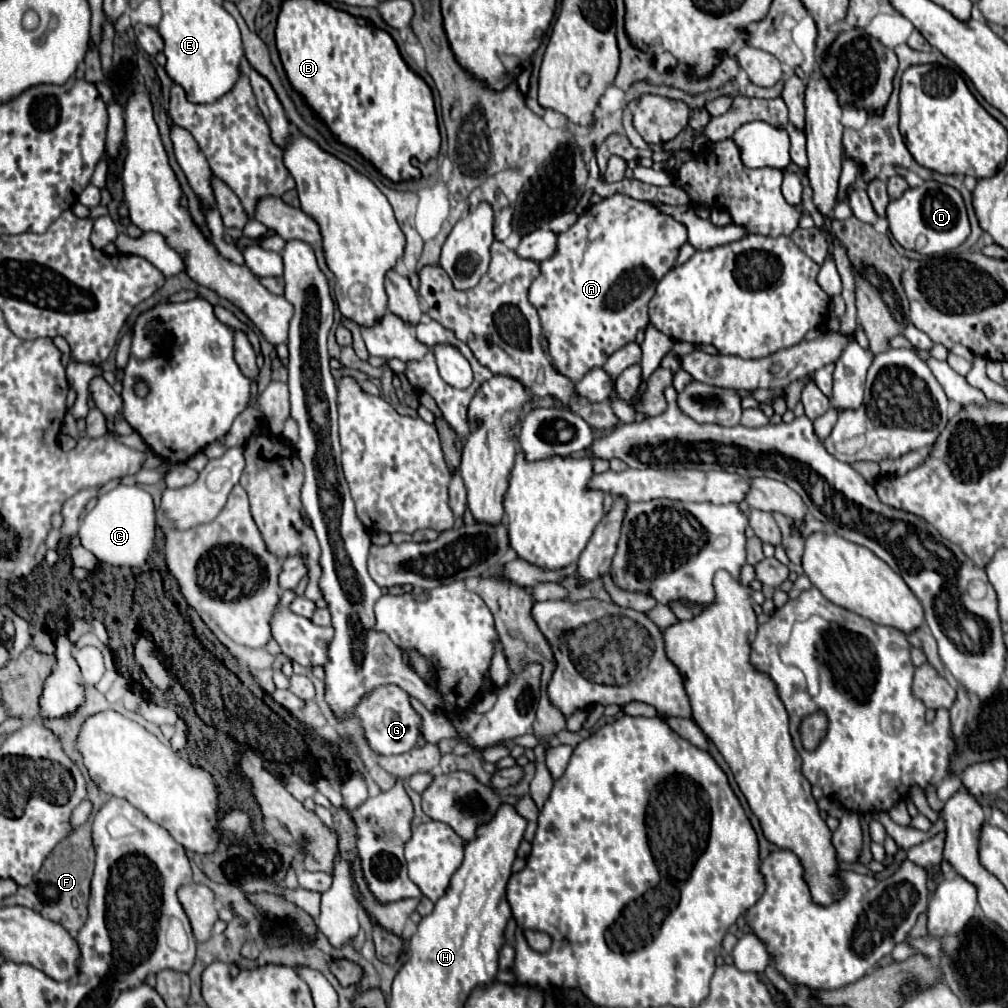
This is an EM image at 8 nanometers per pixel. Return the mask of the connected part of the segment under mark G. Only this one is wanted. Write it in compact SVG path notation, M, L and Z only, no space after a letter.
M387 685L387 687L375 689L369 697L365 697L357 705L355 713L361 719L363 729L365 729L365 737L369 741L369 747L375 753L379 753L379 755L399 755L399 753L411 751L417 745L419 729L421 729L423 719L413 709L409 693L405 689L401 689L399 685Z

